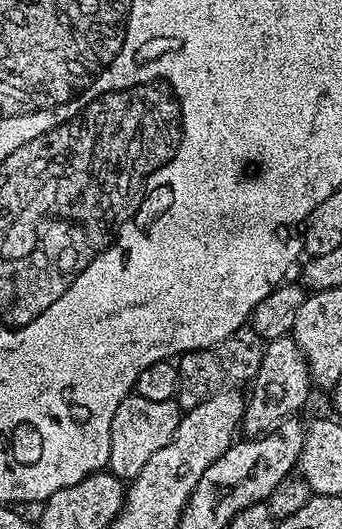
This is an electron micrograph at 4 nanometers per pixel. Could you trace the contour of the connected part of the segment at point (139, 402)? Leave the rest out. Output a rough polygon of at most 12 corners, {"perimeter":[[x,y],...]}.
{"perimeter":[[131,394],[112,414],[109,471],[129,482],[180,426],[177,399]]}

